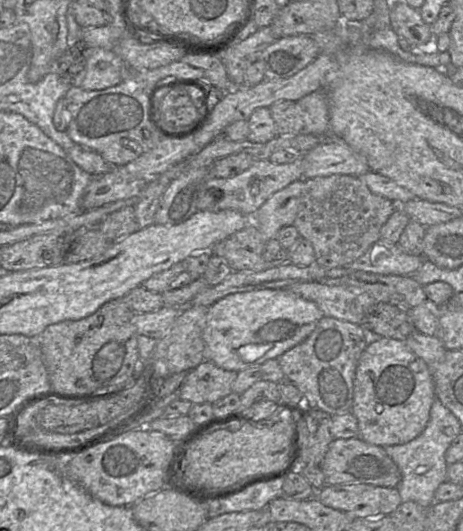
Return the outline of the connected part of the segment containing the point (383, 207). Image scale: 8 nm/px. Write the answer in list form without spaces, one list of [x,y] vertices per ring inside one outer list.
[[[334,174],[304,181],[294,226],[314,248],[315,262],[326,268],[347,267],[380,239],[381,227],[397,204],[372,193],[357,176]]]

